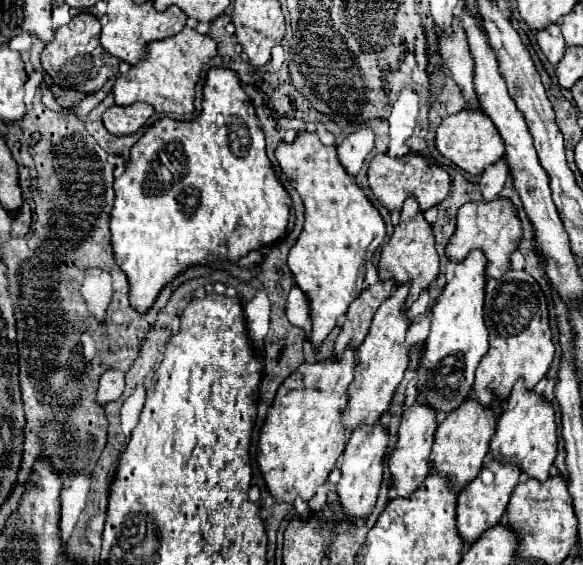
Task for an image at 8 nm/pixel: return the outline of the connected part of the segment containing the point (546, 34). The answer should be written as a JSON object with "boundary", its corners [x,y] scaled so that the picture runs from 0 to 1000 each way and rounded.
{"boundary":[[[943,42],[943,50],[919,57],[919,71],[923,71],[923,81],[933,92],[933,99],[954,117],[967,96],[967,85],[971,85],[971,74],[964,71],[961,42]]]}

